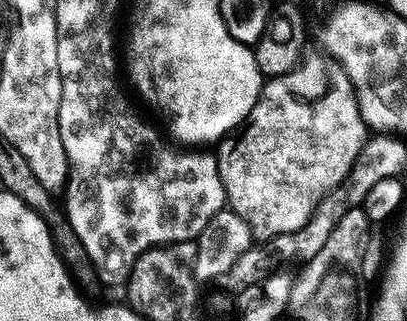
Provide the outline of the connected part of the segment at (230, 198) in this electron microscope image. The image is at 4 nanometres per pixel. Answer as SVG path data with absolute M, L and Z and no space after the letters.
M307 53L302 61L298 65L293 66L284 76L276 76L275 78L263 81L262 91L258 94L256 104L252 108L252 112L244 125L233 136L221 139L216 146L218 171L226 189L226 201L229 209L235 210L248 223L251 232L254 233L255 239L258 240L269 240L281 234L296 232L308 225L310 217L318 211L318 206L321 205L322 201L346 181L351 168L356 164L356 156L360 156L362 145L366 143L368 137L368 125L363 118L358 103L358 96L354 85L350 83L349 76L346 75L342 65L334 58L329 56L323 57L321 53L318 54Z

